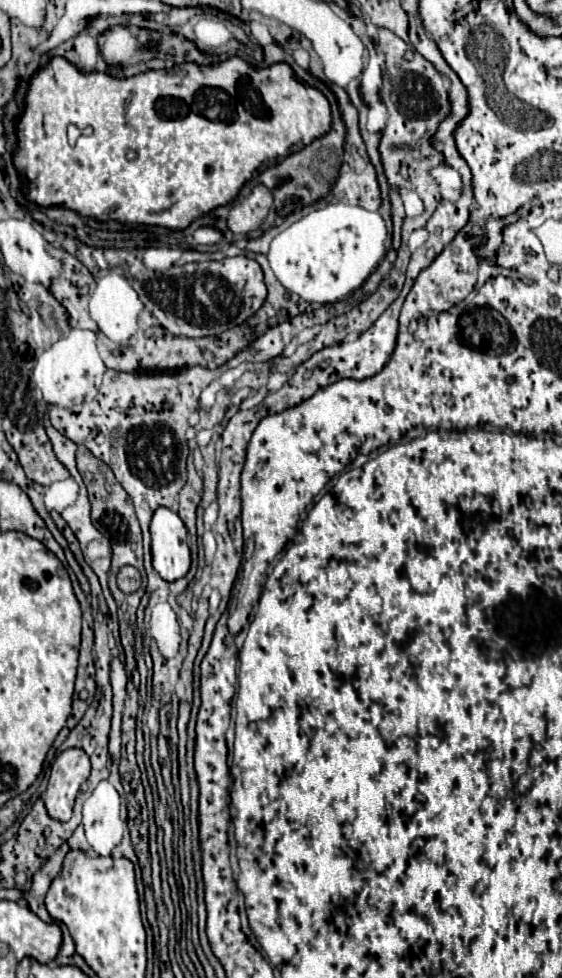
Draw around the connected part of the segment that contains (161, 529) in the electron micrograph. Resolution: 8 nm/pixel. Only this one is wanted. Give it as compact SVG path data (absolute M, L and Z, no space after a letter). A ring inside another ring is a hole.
M158 509L150 523L152 565L166 581L186 577L190 569L188 531L172 509Z

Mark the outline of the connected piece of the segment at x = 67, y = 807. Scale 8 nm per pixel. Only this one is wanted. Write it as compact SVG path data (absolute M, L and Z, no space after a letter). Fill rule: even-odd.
M66 749L56 757L44 793L44 803L52 819L68 821L72 817L74 799L88 775L90 759L82 749Z

